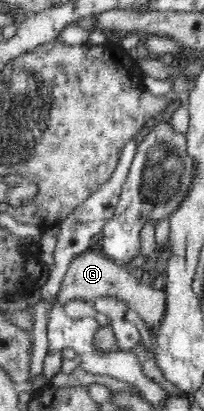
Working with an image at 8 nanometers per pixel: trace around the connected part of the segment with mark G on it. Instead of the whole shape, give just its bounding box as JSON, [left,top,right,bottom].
[59,250,166,337]

